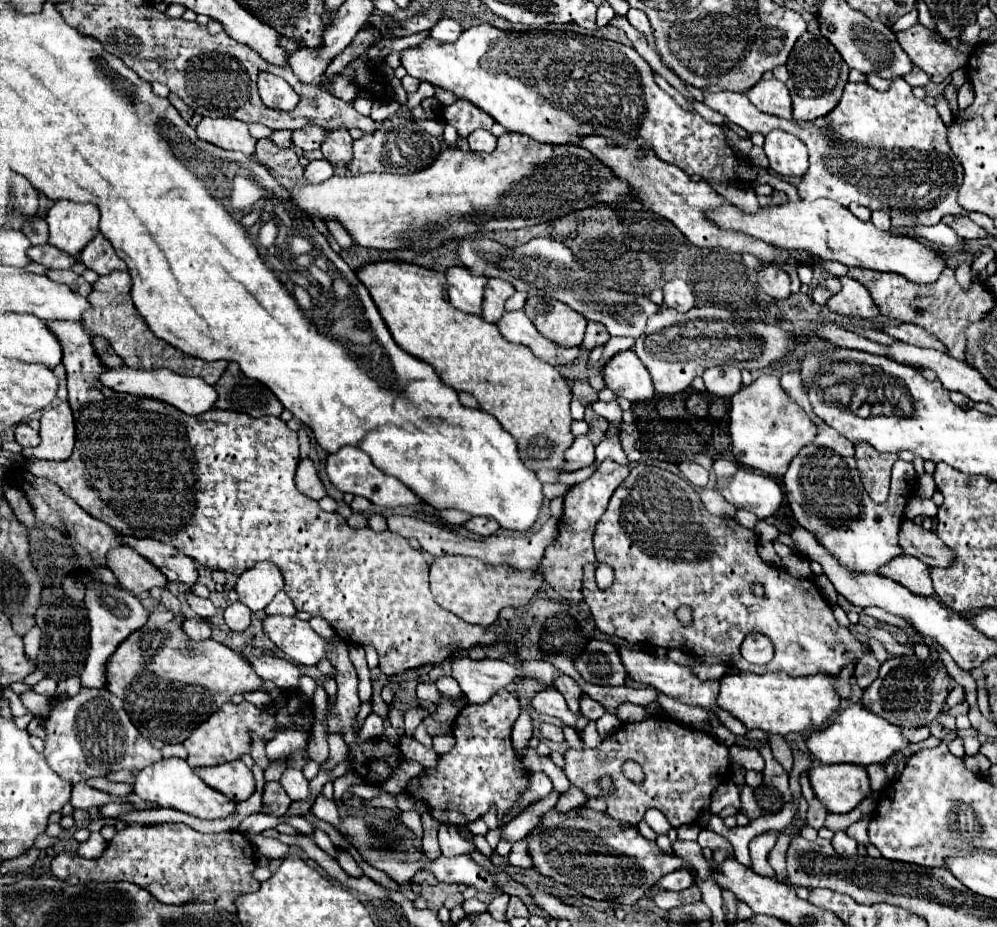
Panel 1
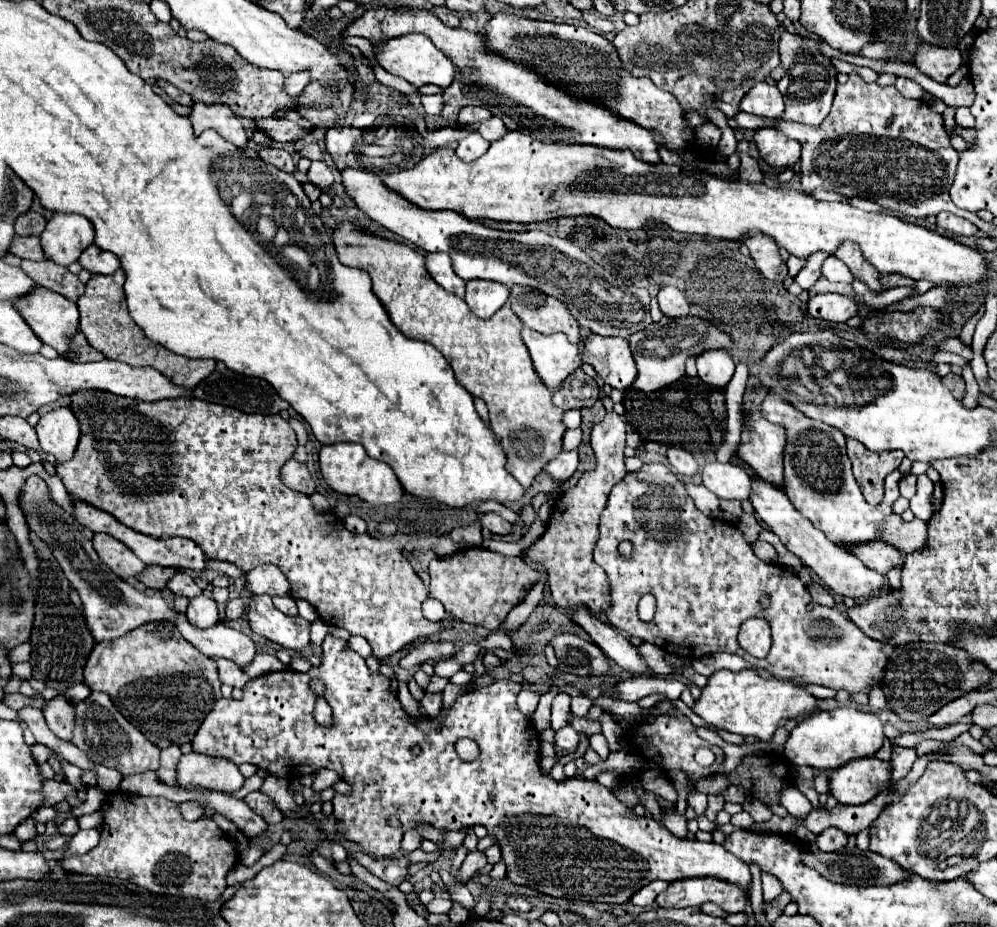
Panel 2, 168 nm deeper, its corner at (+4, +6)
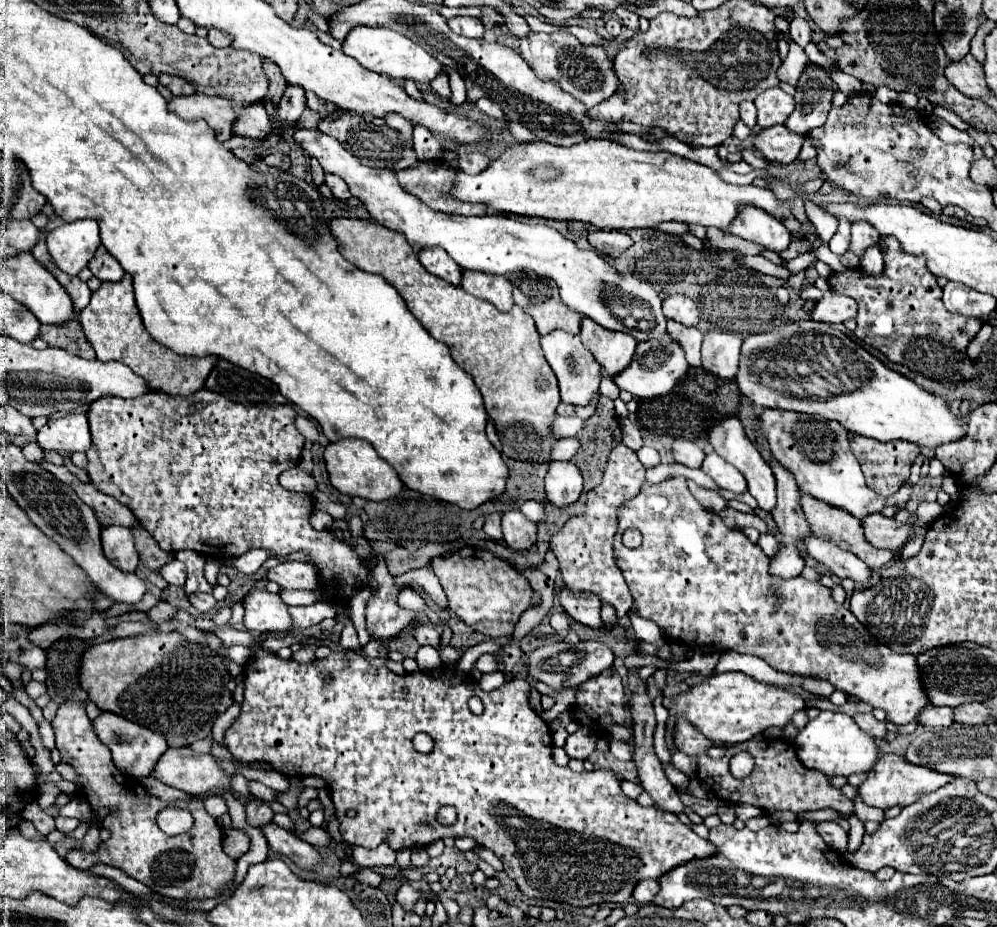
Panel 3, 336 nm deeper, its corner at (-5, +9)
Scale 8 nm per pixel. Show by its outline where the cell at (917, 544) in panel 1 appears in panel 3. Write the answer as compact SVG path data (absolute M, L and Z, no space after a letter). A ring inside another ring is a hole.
M882 513L868 515L862 521L862 527L864 527L868 541L872 541L872 545L884 547L890 551L902 549L906 545L906 541L910 539L910 533L914 529L912 523L898 523L896 519L884 517Z

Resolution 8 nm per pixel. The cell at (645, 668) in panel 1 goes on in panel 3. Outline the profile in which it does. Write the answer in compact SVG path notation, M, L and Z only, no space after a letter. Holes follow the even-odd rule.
M568 589L560 591L560 603L564 607L564 611L578 623L588 625L592 629L600 629L604 631L604 623L600 619L600 599L592 593L580 593L580 595L572 595L568 593Z

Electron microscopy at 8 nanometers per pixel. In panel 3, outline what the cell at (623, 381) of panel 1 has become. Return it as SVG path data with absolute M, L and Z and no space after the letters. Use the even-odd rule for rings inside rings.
M582 319L580 337L586 349L592 351L594 359L602 365L602 369L610 377L616 377L632 363L636 343L638 343L628 333L604 329L596 325L592 319Z

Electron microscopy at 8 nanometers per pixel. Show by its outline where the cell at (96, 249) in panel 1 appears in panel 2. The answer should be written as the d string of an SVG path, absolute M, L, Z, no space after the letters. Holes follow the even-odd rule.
M91 244L83 256L79 258L79 264L91 272L91 274L103 274L103 276L109 276L113 274L117 268L119 268L119 260L115 254L111 252L105 252L101 248L97 248L95 244Z

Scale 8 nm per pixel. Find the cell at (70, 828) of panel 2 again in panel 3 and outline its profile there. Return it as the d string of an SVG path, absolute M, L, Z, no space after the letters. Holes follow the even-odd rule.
M56 817L56 829L62 833L72 833L78 827L78 819L70 819L70 817Z

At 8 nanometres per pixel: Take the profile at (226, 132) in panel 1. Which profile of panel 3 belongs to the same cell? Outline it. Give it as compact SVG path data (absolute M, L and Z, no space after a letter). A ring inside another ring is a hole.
M194 93L186 97L174 97L168 107L184 121L204 119L208 125L216 129L220 141L234 137L234 123L238 115L232 103L224 97L210 97L204 93Z

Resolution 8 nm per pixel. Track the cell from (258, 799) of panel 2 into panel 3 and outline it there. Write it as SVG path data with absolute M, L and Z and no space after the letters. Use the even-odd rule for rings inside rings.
M254 797L246 805L246 821L252 827L260 827L260 825L264 825L264 821L272 821L272 817L274 817L274 811L270 809L270 805L258 797Z

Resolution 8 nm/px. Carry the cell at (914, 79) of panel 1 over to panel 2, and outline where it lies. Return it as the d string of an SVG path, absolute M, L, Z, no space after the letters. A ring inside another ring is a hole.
M897 77L895 87L904 97L909 99L920 100L924 92L919 84L905 77Z

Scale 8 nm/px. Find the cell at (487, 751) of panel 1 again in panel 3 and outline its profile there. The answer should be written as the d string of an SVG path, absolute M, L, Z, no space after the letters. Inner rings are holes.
M260 651L256 657L250 657L250 663L244 667L244 701L240 717L228 727L224 733L224 743L230 749L230 753L242 761L242 763L268 763L272 769L286 777L304 777L304 775L318 775L328 781L330 795L334 797L336 813L340 819L340 835L350 845L360 845L366 849L376 849L384 841L384 831L390 829L392 835L388 839L390 849L412 849L412 847L426 847L432 841L444 839L444 837L472 837L478 841L478 845L490 849L496 853L496 857L504 863L504 871L510 879L516 881L518 889L526 897L540 897L540 899L552 899L552 901L564 901L578 907L588 905L600 905L600 903L628 903L632 897L634 887L642 879L660 879L668 871L694 861L694 859L706 859L718 853L718 849L708 841L698 837L690 827L686 827L674 813L662 811L658 807L642 807L634 799L628 799L622 789L618 775L606 769L592 769L574 773L570 767L558 767L552 759L552 731L546 721L540 719L540 715L530 707L528 695L530 685L526 679L512 679L510 683L502 685L494 691L482 691L478 683L466 673L462 673L456 665L442 665L432 671L418 669L416 673L408 675L396 675L388 667L372 667L362 655L356 651L332 651L324 659L316 659L308 665L300 665L294 659L280 659L276 653ZM330 675L332 681L328 685L322 683L322 677ZM472 695L478 695L484 703L482 715L474 715L468 707L468 699ZM416 733L428 733L434 739L434 749L430 755L422 755L412 747L412 737ZM442 805L454 805L458 811L458 821L452 827L444 827L436 821L436 813Z

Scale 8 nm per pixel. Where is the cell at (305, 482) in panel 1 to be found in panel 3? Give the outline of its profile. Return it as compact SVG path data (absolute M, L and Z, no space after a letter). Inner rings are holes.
M292 467L280 475L280 485L284 485L290 491L302 491L302 493L316 493L318 485L310 473L306 473L300 467Z

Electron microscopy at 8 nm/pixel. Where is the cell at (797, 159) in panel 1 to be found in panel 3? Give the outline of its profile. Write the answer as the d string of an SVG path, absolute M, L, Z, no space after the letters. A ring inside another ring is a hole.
M772 125L768 129L762 129L754 137L754 147L768 159L778 163L792 163L800 149L802 149L804 137L798 133L792 133L786 125Z

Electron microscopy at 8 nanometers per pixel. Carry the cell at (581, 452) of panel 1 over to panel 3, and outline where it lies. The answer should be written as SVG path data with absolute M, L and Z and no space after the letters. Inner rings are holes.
M552 461L546 475L546 497L556 507L570 505L582 493L582 473L572 461Z

